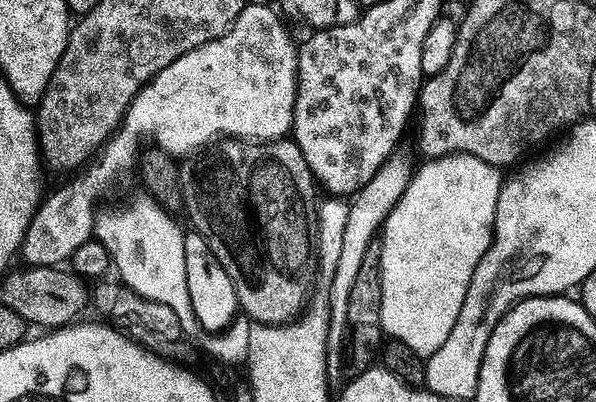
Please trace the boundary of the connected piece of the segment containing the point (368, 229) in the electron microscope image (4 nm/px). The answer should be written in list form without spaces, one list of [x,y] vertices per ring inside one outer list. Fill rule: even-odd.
[[[397,153],[386,161],[384,167],[373,177],[372,182],[365,186],[358,194],[355,194],[350,206],[350,217],[346,226],[343,242],[343,252],[338,264],[335,279],[329,284],[330,296],[330,323],[327,335],[327,375],[331,386],[341,386],[344,381],[343,355],[345,353],[346,333],[348,331],[348,302],[352,295],[356,278],[360,275],[361,264],[367,257],[367,251],[373,248],[377,235],[385,226],[387,218],[407,193],[414,174],[414,166],[411,161]]]

